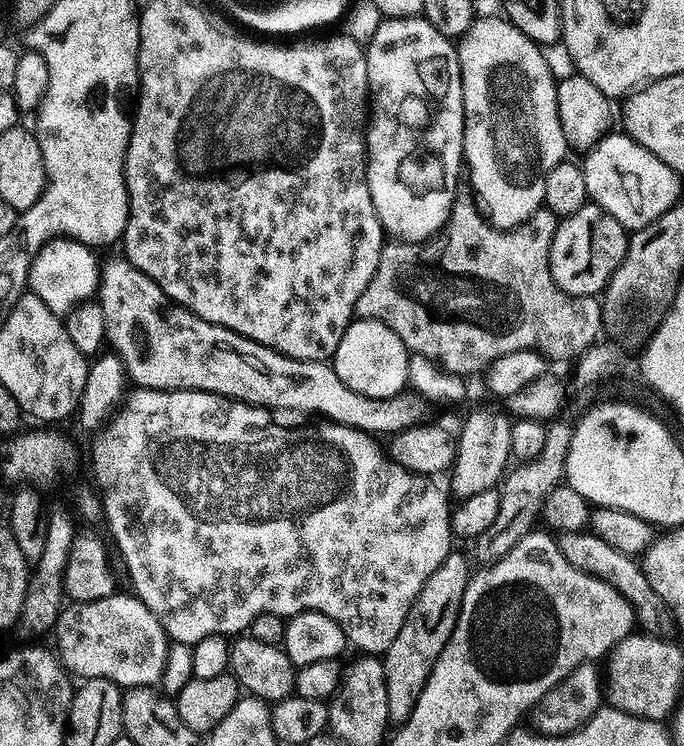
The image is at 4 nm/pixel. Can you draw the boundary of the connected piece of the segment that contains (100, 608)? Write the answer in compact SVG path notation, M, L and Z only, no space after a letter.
M116 592L94 602L72 602L60 609L54 648L73 677L109 680L121 688L152 686L163 677L170 641L157 616L135 595L126 594Z

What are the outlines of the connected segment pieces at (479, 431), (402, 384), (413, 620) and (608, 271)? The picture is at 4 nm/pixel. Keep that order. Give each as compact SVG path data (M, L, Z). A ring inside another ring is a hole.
M503 411L501 412L476 412L465 422L464 429L458 432L456 458L450 469L450 486L448 485L455 499L465 500L479 491L492 489L501 483L513 459L511 452L513 421Z
M355 319L344 331L342 342L332 359L338 378L344 385L367 397L393 397L403 391L409 383L408 348L398 334L378 320Z
M459 550L449 552L442 566L438 566L438 570L434 570L434 574L426 578L426 586L418 590L418 598L414 598L414 606L410 606L410 614L406 614L402 630L398 630L398 638L394 638L388 651L383 653L388 719L393 725L401 726L410 718L434 670L434 662L438 662L446 642L450 642L450 634L454 634L462 598L473 575L474 568L468 565L467 558Z
M591 202L584 204L582 210L557 223L548 259L554 282L571 296L599 297L607 288L608 279L618 270L629 239L629 233L606 210Z

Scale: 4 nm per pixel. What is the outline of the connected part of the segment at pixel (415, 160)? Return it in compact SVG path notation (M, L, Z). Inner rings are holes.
M398 16L381 19L374 38L366 45L366 70L368 71L368 95L370 97L370 127L366 132L366 163L368 166L368 189L374 202L380 224L385 233L396 242L423 242L431 240L448 223L448 216L456 198L458 181L462 176L464 160L464 103L462 102L462 78L458 75L460 63L456 57L456 44L443 36L430 21L420 16Z

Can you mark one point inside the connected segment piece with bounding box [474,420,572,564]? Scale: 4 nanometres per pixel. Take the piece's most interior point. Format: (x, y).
(524, 489)

